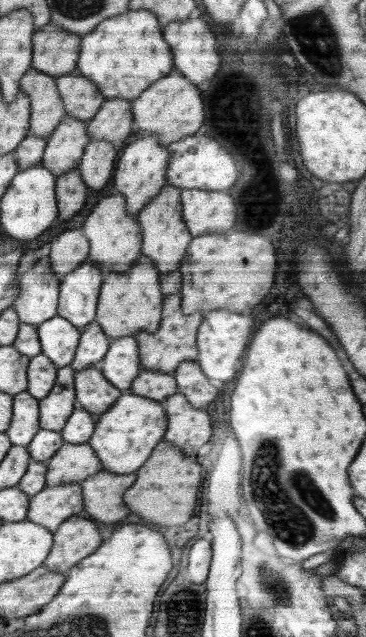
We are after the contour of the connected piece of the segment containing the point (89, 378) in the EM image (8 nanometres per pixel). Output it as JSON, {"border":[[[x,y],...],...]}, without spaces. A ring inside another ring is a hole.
{"border":[[[98,365],[77,372],[74,377],[76,406],[91,413],[95,418],[103,415],[119,399],[121,390],[107,381]]]}

